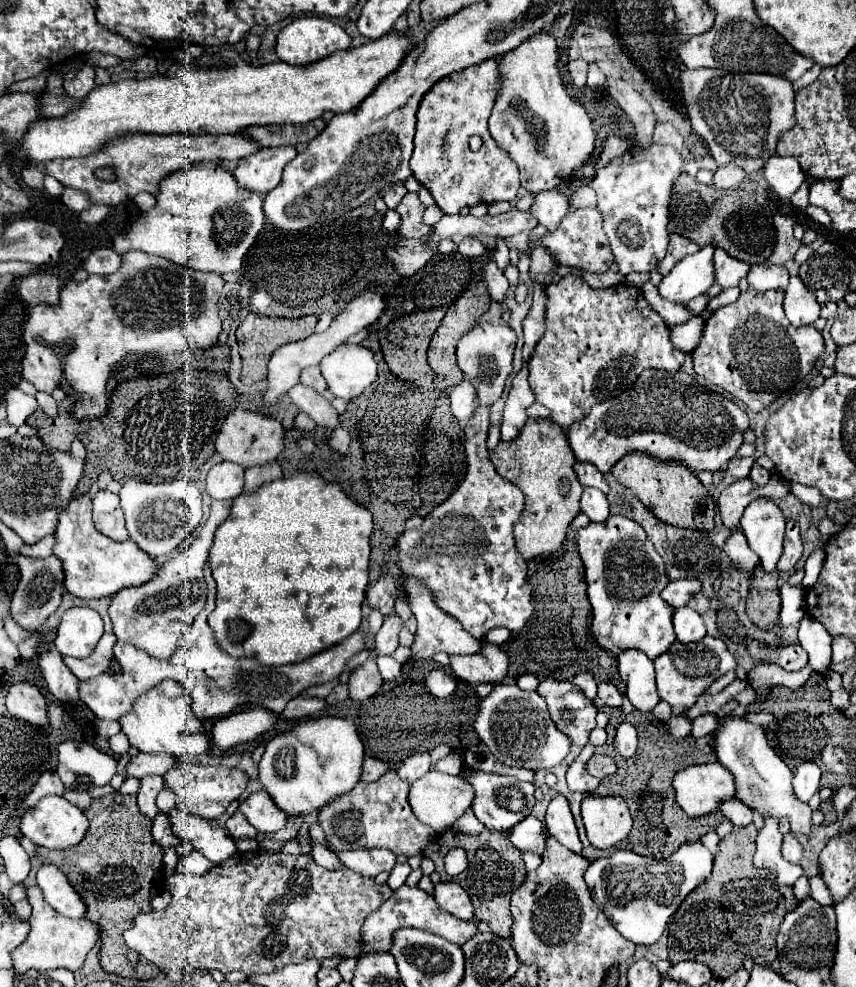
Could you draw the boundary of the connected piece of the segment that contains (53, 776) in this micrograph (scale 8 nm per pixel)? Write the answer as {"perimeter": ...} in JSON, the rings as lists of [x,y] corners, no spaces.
{"perimeter":[[[50,770],[40,776],[38,784],[36,784],[34,790],[24,798],[22,806],[24,806],[24,808],[32,808],[32,806],[34,806],[42,796],[46,796],[46,794],[64,794],[64,784],[60,782],[58,774],[56,774],[56,772],[50,772]]]}

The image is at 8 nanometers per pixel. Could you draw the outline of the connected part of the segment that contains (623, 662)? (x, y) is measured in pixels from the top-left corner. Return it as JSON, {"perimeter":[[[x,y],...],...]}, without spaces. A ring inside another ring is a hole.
{"perimeter":[[[624,650],[618,654],[618,672],[626,684],[626,696],[634,704],[634,690],[656,690],[654,664],[640,650]]]}

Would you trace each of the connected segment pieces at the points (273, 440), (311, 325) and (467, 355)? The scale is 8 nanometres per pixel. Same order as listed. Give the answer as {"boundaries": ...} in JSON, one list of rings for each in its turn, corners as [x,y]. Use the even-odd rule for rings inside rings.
{"boundaries":[[[[234,410],[224,420],[224,426],[216,438],[216,452],[228,460],[236,462],[244,468],[248,466],[264,466],[268,462],[274,462],[284,452],[284,428],[278,420],[266,418],[260,412],[248,412],[248,410]]],[[[248,314],[246,320],[236,330],[236,338],[240,344],[240,356],[242,356],[242,384],[254,384],[254,382],[266,380],[266,364],[272,352],[288,342],[302,340],[308,334],[314,334],[316,322],[318,322],[316,316],[302,316],[296,320],[286,320],[286,318],[264,318],[258,314]]],[[[478,324],[468,334],[462,336],[456,348],[458,366],[464,372],[464,376],[472,382],[472,386],[478,390],[480,406],[494,404],[504,390],[506,378],[512,372],[512,354],[516,346],[516,334],[510,326],[494,326],[494,324]]]]}

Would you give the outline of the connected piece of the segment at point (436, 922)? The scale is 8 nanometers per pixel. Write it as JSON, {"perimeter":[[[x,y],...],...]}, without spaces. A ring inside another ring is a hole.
{"perimeter":[[[402,886],[400,890],[396,890],[392,894],[392,898],[388,898],[378,910],[374,910],[372,914],[368,914],[368,918],[364,920],[362,926],[362,942],[360,942],[360,956],[364,954],[378,954],[378,952],[388,952],[388,946],[392,946],[392,934],[400,928],[418,928],[418,930],[426,930],[432,934],[438,934],[442,938],[446,938],[448,942],[454,942],[458,946],[464,946],[464,942],[468,938],[472,938],[474,934],[478,934],[478,922],[470,920],[470,922],[462,922],[460,918],[456,918],[454,914],[446,914],[446,910],[442,910],[438,906],[438,902],[434,900],[432,894],[420,890],[420,888],[410,888],[410,886]]]}

